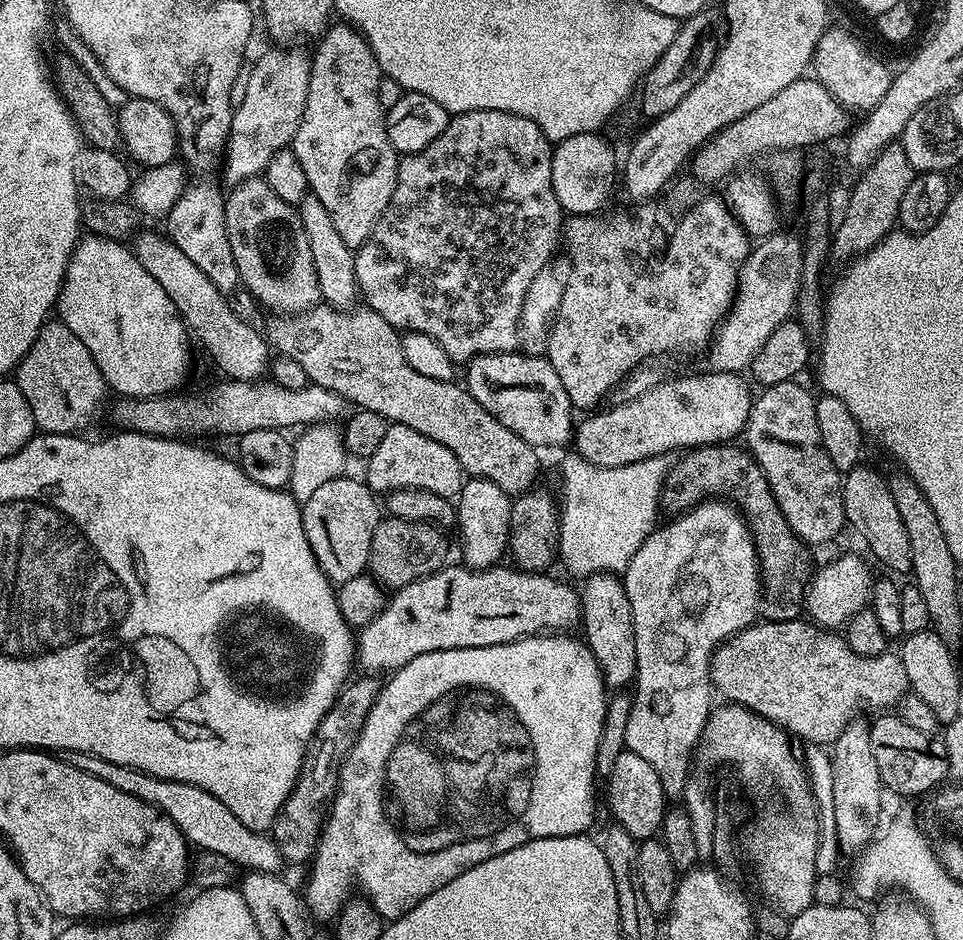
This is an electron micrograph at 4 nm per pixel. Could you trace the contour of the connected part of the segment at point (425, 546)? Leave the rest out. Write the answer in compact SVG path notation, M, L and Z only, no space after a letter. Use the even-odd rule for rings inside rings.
M395 514L381 519L380 525L374 530L372 553L368 559L371 575L385 589L404 588L410 582L421 580L432 572L439 572L445 567L448 556L448 544L439 536L435 527L419 520L406 520ZM437 532L437 533L436 533Z

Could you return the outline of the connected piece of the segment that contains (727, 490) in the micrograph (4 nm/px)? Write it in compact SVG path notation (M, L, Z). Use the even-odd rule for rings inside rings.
M725 442L719 446L701 446L685 451L683 455L681 455L684 457L682 457L681 460L677 462L677 464L673 463L671 467L669 467L668 474L664 478L664 488L660 491L661 505L663 505L663 507L667 509L667 511L669 508L669 510L672 511L672 514L683 514L687 512L688 509L696 507L697 504L703 504L704 501L709 498L727 498L729 501L731 501L731 503L735 505L735 507L742 513L744 521L747 522L748 528L752 532L752 540L756 544L756 557L760 560L760 578L762 581L762 608L766 613L766 616L768 612L767 619L769 621L795 620L801 615L804 597L808 591L808 582L814 575L814 564L811 564L811 562L808 561L809 549L790 530L790 526L786 522L786 518L782 514L782 510L777 506L774 494L770 490L770 486L766 482L766 478L762 474L762 470L760 469L760 467L758 467L758 465L756 465L756 459L752 456L751 452L745 450L743 447L740 447L741 449L732 447L736 446L733 446L731 443Z

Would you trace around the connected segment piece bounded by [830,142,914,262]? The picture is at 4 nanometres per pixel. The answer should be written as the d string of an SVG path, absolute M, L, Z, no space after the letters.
M893 142L881 150L871 164L859 173L860 181L852 188L852 197L844 208L844 221L834 228L832 237L831 259L851 262L857 256L863 256L878 242L888 237L889 232L897 227L902 198L906 186L910 186L914 169L906 158L903 143Z

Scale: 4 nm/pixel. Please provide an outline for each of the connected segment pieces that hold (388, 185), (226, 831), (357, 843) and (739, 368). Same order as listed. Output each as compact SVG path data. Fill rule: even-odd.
M336 22L319 37L316 46L316 53L311 53L310 56L312 73L308 79L304 121L298 126L298 134L290 147L298 162L302 162L302 170L306 170L311 195L316 196L322 206L326 206L342 242L346 242L348 248L355 250L372 237L380 215L392 200L396 189L398 154L390 146L384 129L385 109L380 107L376 97L382 73L365 37L347 23Z
M66 752L62 758L70 766L74 766L74 770L86 770L86 774L94 774L94 778L110 782L114 790L122 790L142 802L154 805L161 816L170 818L170 822L178 826L178 830L193 849L216 851L234 861L241 869L254 872L279 873L280 867L285 867L285 858L269 833L242 826L242 822L238 822L238 818L234 818L234 814L230 814L230 810L226 810L226 806L222 806L222 802L218 802L214 794L198 786L190 786L186 782L160 780L156 776L136 772L132 768L123 768L118 766L118 762L106 762L94 754L85 752Z
M537 634L523 636L509 644L495 644L485 648L451 648L427 652L406 662L387 677L388 684L386 680L381 687L379 698L372 703L371 710L364 717L364 725L360 727L354 746L338 769L340 782L336 785L336 795L332 797L324 821L320 846L310 861L312 873L308 876L308 900L306 896L309 913L312 911L320 920L331 921L339 917L340 909L349 899L348 891L357 880L364 887L363 895L374 906L381 920L391 922L414 910L414 906L418 906L422 898L434 894L434 890L442 890L442 886L458 878L458 874L498 854L506 854L506 850L514 850L531 840L551 836L579 836L589 831L588 827L592 824L592 783L598 780L598 738L602 736L610 696L606 691L604 675L600 673L598 662L587 643L580 638L571 640L568 636L571 635Z
M782 232L773 233L759 241L749 251L747 260L740 268L739 282L736 286L736 294L733 304L728 309L727 315L716 329L716 335L712 338L706 350L708 356L707 367L715 372L734 372L743 373L752 365L752 360L758 350L766 344L766 339L770 334L786 319L791 317L795 309L797 291L800 289L801 280L801 258L803 256L803 245L797 238L782 234Z

